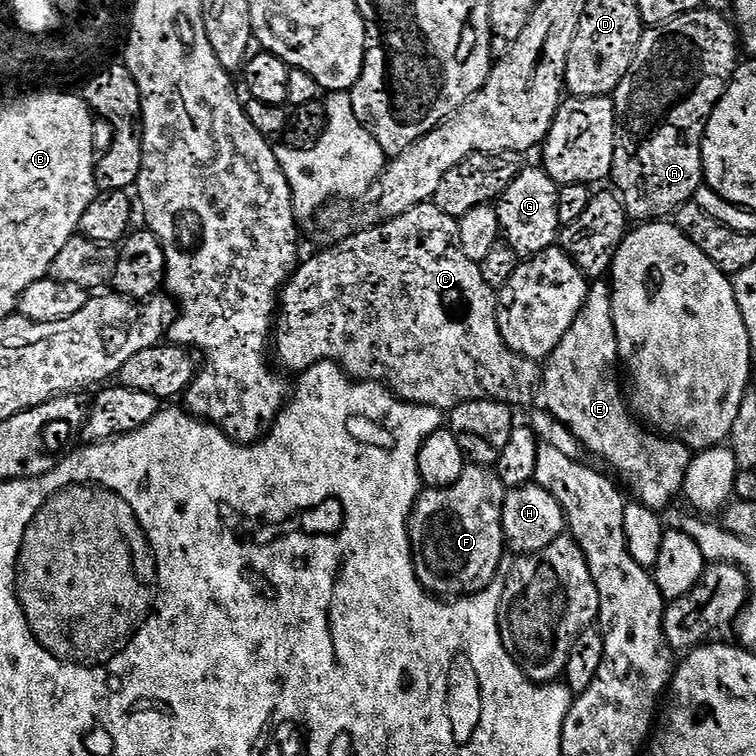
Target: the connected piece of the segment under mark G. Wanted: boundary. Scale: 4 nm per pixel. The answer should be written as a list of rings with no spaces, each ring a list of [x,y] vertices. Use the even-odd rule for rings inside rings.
[[[543,167],[517,171],[509,186],[495,201],[496,223],[499,235],[517,252],[520,258],[529,258],[544,252],[557,243],[556,231],[559,230],[558,208],[556,206],[558,184]]]

